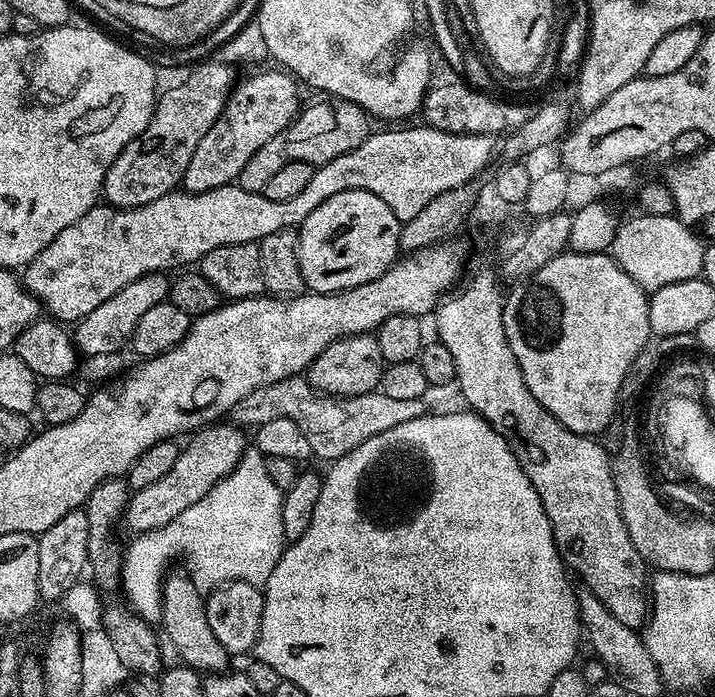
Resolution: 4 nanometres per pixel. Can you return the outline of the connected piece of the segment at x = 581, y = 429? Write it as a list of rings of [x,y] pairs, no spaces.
[[[571,250],[564,251],[558,258],[550,258],[542,270],[513,288],[516,289],[507,293],[504,302],[504,329],[510,350],[514,350],[518,366],[522,366],[530,394],[570,431],[591,437],[603,433],[613,423],[616,403],[622,400],[622,382],[632,369],[634,358],[649,347],[652,336],[649,293],[640,288],[608,252],[586,254]]]

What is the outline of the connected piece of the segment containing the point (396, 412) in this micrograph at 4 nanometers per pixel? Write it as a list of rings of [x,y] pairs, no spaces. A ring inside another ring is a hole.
[[[299,375],[275,380],[274,383],[252,391],[238,406],[232,408],[230,416],[234,424],[244,428],[257,428],[266,422],[274,422],[275,419],[290,418],[291,421],[297,422],[306,434],[313,455],[325,462],[331,462],[344,457],[362,446],[362,442],[386,430],[425,415],[424,406],[424,400],[402,402],[395,398],[386,398],[386,394],[379,390],[342,399],[332,396],[319,398],[307,377]]]

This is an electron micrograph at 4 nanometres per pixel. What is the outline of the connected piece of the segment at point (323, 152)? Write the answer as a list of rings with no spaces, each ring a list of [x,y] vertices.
[[[336,100],[328,102],[332,104],[312,104],[303,109],[286,130],[274,134],[262,150],[246,162],[238,181],[241,188],[251,192],[263,192],[266,182],[270,182],[271,176],[277,170],[282,170],[286,162],[306,162],[313,166],[319,166],[346,154],[352,148],[362,146],[362,142],[370,135],[370,117],[363,108],[357,104],[351,104],[349,100]]]

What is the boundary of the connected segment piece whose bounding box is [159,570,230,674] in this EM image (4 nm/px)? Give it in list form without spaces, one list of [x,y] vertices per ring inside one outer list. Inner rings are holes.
[[[169,571],[165,575],[161,589],[162,614],[159,623],[164,624],[164,632],[172,643],[172,648],[181,656],[187,667],[195,668],[201,674],[220,674],[229,667],[230,653],[214,638],[214,630],[210,630],[210,622],[204,609],[206,600],[200,589],[188,577],[187,571]],[[225,667],[225,668],[224,668]]]

